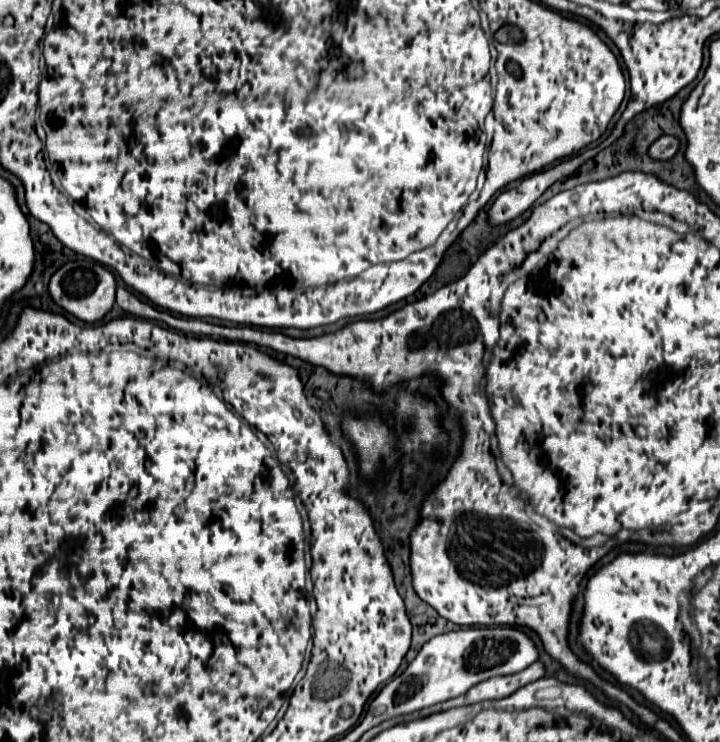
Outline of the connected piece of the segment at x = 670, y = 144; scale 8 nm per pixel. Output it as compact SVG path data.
M660 136L648 150L648 156L652 160L670 160L676 150L678 150L680 142L674 138L674 136Z

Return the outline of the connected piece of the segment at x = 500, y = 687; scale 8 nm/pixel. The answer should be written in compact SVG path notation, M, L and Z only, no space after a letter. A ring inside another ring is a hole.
M534 662L530 664L526 670L518 672L518 674L512 674L512 676L502 676L502 678L490 678L486 682L480 682L478 686L470 688L464 696L458 696L458 698L452 698L448 702L442 702L442 704L436 704L436 706L428 706L428 708L422 708L418 712L414 712L414 720L416 718L424 718L424 716L430 716L434 712L440 712L440 710L450 710L450 708L458 708L458 706L470 706L470 704L476 704L476 702L484 702L484 700L498 700L498 698L506 698L510 696L512 692L516 692L518 688L538 680L544 676L544 666L540 662Z

